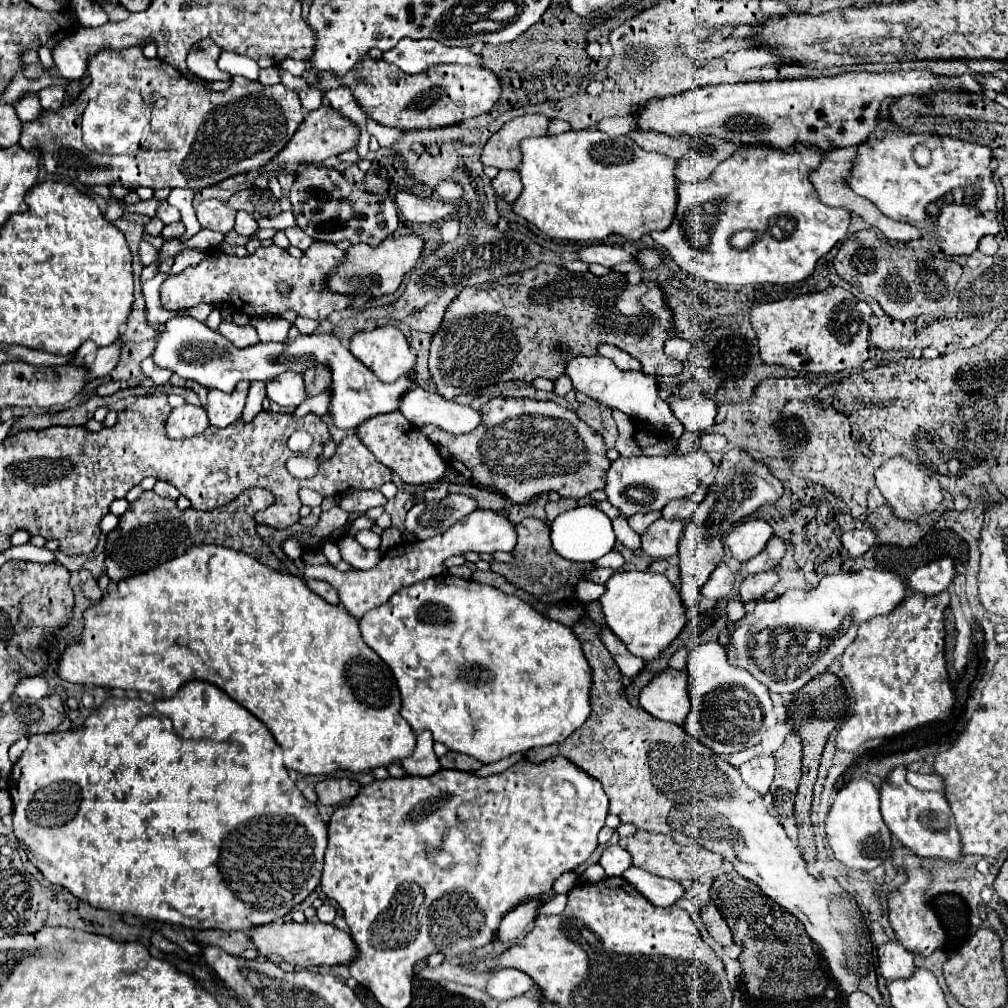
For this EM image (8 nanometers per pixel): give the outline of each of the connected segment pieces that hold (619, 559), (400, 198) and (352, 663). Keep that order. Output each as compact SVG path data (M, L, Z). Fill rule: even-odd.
M611 550L601 560L595 560L593 566L595 568L613 568L613 570L619 570L623 566L623 556L617 550Z
M395 192L395 204L403 218L419 224L433 224L459 212L459 206L435 198L419 198L411 192Z
M199 544L191 546L185 554L175 556L173 560L147 570L143 574L135 574L131 578L119 580L115 584L115 590L107 590L103 598L87 608L83 612L83 632L77 642L67 644L67 648L61 652L57 660L57 676L67 682L77 684L93 684L101 688L123 688L123 690L135 690L135 692L149 692L157 700L171 698L175 692L191 682L191 680L203 680L209 684L215 684L223 692L227 692L235 702L245 706L253 716L257 716L273 734L277 744L283 750L285 768L295 770L301 774L331 774L335 770L349 770L349 772L363 772L373 770L377 766L387 766L391 762L399 762L401 758L407 758L415 748L415 734L411 726L403 720L399 714L401 696L395 684L395 678L387 664L363 642L357 618L351 618L341 606L333 606L329 602L323 602L313 590L307 588L307 584L293 574L285 574L279 570L273 570L255 558L247 556L245 552L235 552L231 548L223 548L217 544Z

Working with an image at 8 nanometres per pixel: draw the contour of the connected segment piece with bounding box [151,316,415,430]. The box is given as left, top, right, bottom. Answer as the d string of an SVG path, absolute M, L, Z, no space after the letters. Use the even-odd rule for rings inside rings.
M173 316L165 322L165 330L159 334L151 358L159 368L167 368L185 380L193 380L209 390L217 388L221 392L233 392L239 380L271 380L287 370L305 372L309 366L325 364L331 370L329 416L333 418L335 426L343 430L357 428L371 416L397 410L405 392L415 386L415 374L403 374L399 380L383 384L333 334L299 334L295 340L257 342L247 348L237 348L207 324L189 316Z

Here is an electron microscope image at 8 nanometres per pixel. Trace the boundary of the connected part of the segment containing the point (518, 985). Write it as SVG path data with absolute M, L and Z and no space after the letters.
M503 968L503 970L497 970L491 974L485 990L491 998L495 998L497 1002L503 1002L503 1000L525 994L533 986L535 986L535 982L527 974L513 970L513 968Z

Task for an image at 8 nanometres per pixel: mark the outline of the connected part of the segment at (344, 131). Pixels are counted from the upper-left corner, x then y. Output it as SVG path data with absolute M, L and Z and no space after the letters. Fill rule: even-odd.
M325 102L321 108L305 116L303 124L299 126L291 142L281 150L281 154L273 162L295 162L295 164L297 162L323 162L329 156L337 156L341 152L357 148L357 142L359 142L357 126L349 118L343 118L339 112L331 110L331 106Z

